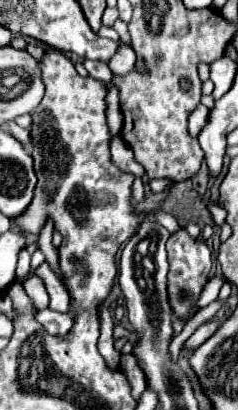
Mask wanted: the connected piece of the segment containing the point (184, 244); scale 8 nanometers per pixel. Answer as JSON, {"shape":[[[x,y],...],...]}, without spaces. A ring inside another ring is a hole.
{"shape":[[[180,227],[176,233],[170,235],[170,239],[166,241],[166,251],[168,251],[168,263],[170,263],[168,293],[170,293],[172,311],[176,317],[184,317],[194,309],[194,303],[208,281],[208,273],[212,269],[212,253],[202,239],[192,239],[184,227]]]}

